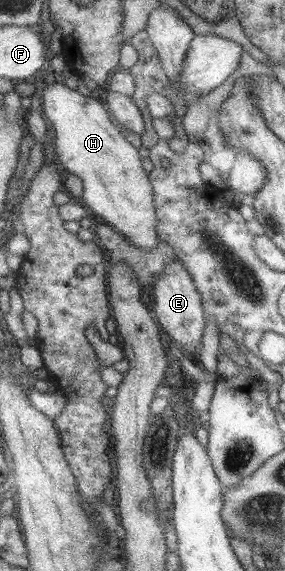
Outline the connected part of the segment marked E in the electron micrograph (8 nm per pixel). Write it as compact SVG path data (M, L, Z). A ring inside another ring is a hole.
M179 258L167 262L165 271L161 273L161 277L157 279L154 286L156 301L154 312L160 326L168 333L173 342L194 356L194 351L200 346L206 318L203 300L201 300L200 292L197 292L192 276L189 268L185 267L185 263L181 263Z

